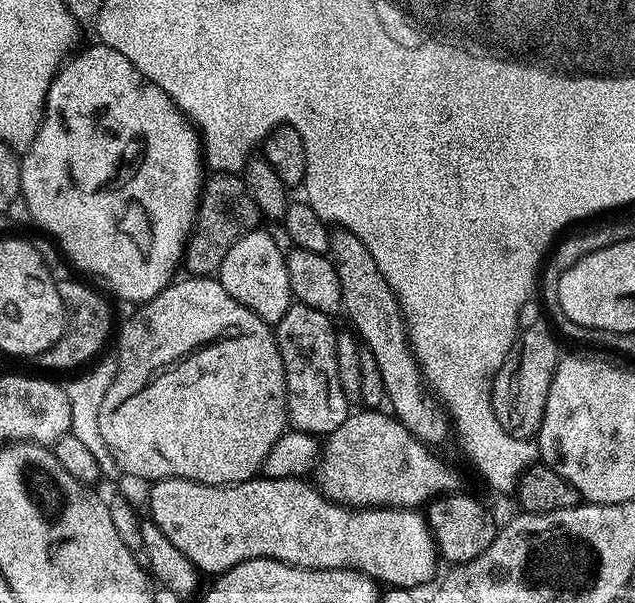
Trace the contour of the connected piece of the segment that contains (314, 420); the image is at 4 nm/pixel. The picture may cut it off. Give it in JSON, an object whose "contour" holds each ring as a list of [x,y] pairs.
{"contour":[[[300,303],[290,304],[287,315],[275,326],[275,336],[279,355],[283,359],[285,372],[285,395],[287,398],[287,421],[298,433],[328,435],[334,433],[349,418],[351,402],[343,395],[343,387],[339,387],[339,367],[335,367],[335,343],[337,333],[333,329],[334,318],[323,311],[315,311],[315,307],[307,307]]]}

